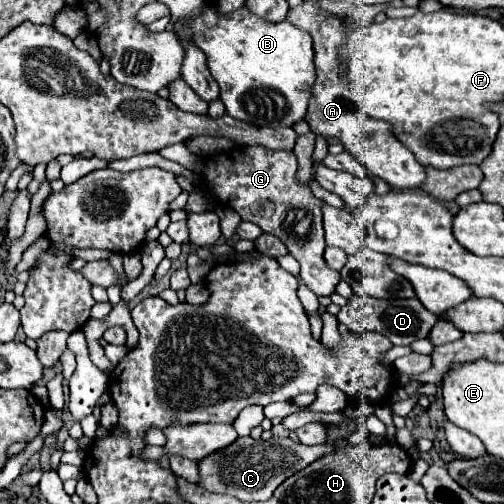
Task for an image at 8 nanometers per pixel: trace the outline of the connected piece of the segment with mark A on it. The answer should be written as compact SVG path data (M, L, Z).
M303 2L297 8L291 8L287 14L287 22L295 24L301 30L307 30L313 38L315 48L315 66L317 66L317 82L313 86L313 98L307 110L307 122L315 134L323 134L329 138L339 138L347 152L351 152L365 170L373 176L383 178L391 188L397 190L417 190L427 178L425 168L415 160L415 156L393 136L391 126L387 122L379 122L369 118L363 110L353 110L355 92L349 86L347 78L341 78L337 48L345 42L345 24L341 20L327 20L325 14L311 2Z

